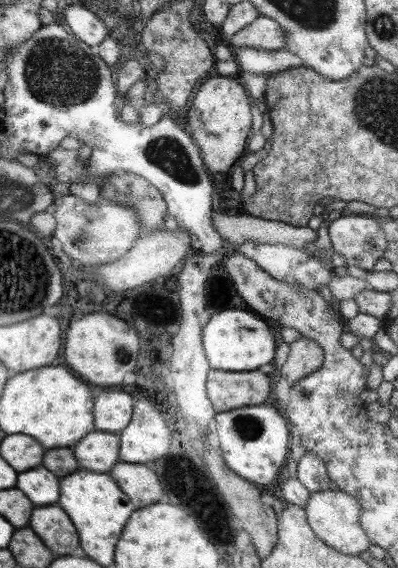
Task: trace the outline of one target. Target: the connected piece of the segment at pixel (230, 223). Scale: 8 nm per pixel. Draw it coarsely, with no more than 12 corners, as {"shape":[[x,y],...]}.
{"shape":[[211,214],[235,249],[251,240],[311,251],[317,233],[246,214]]}

